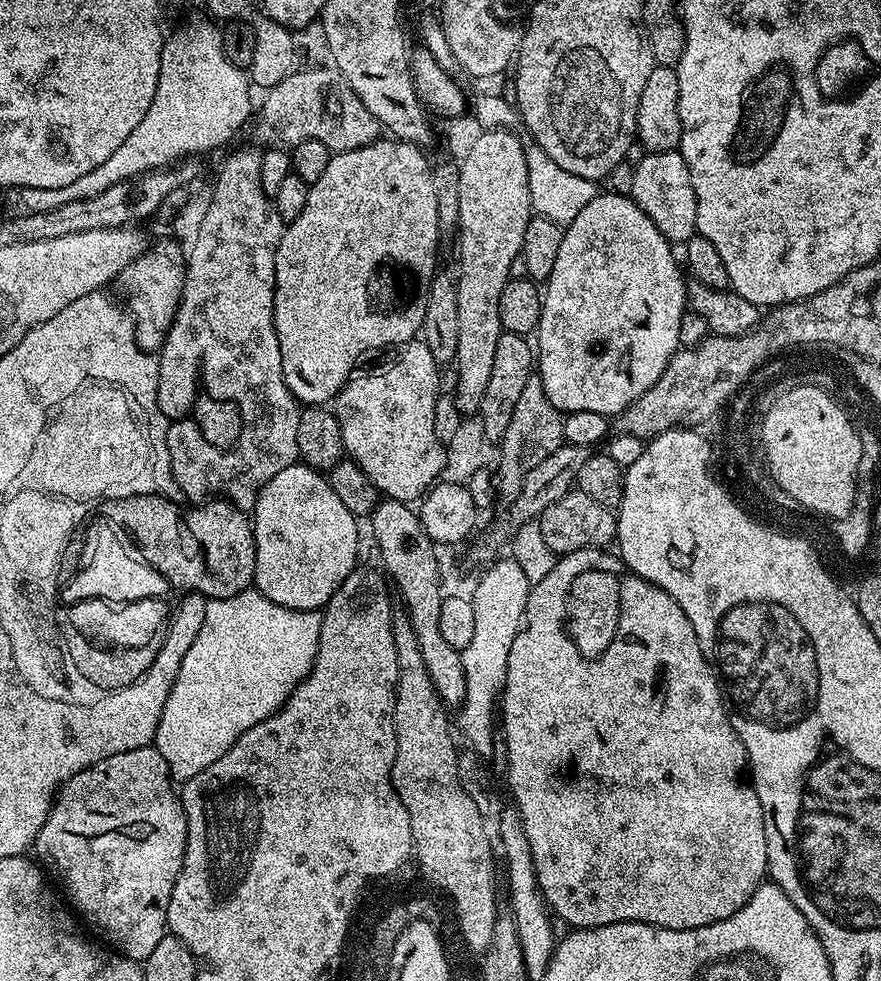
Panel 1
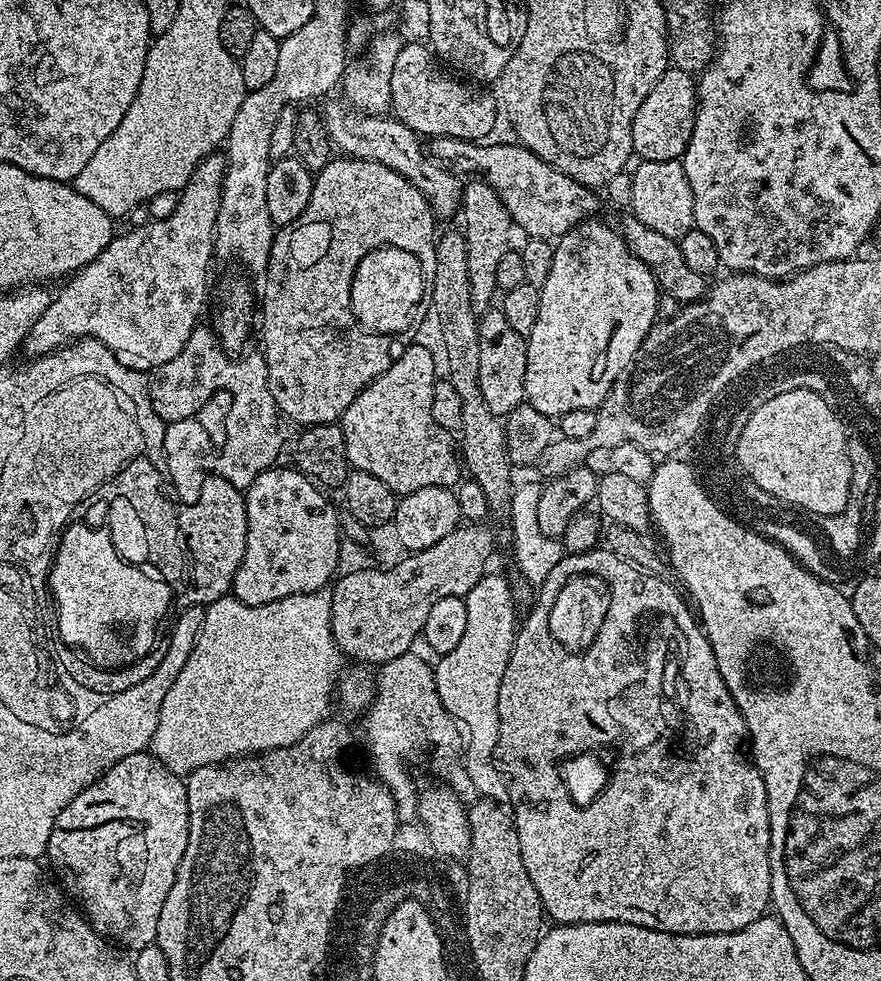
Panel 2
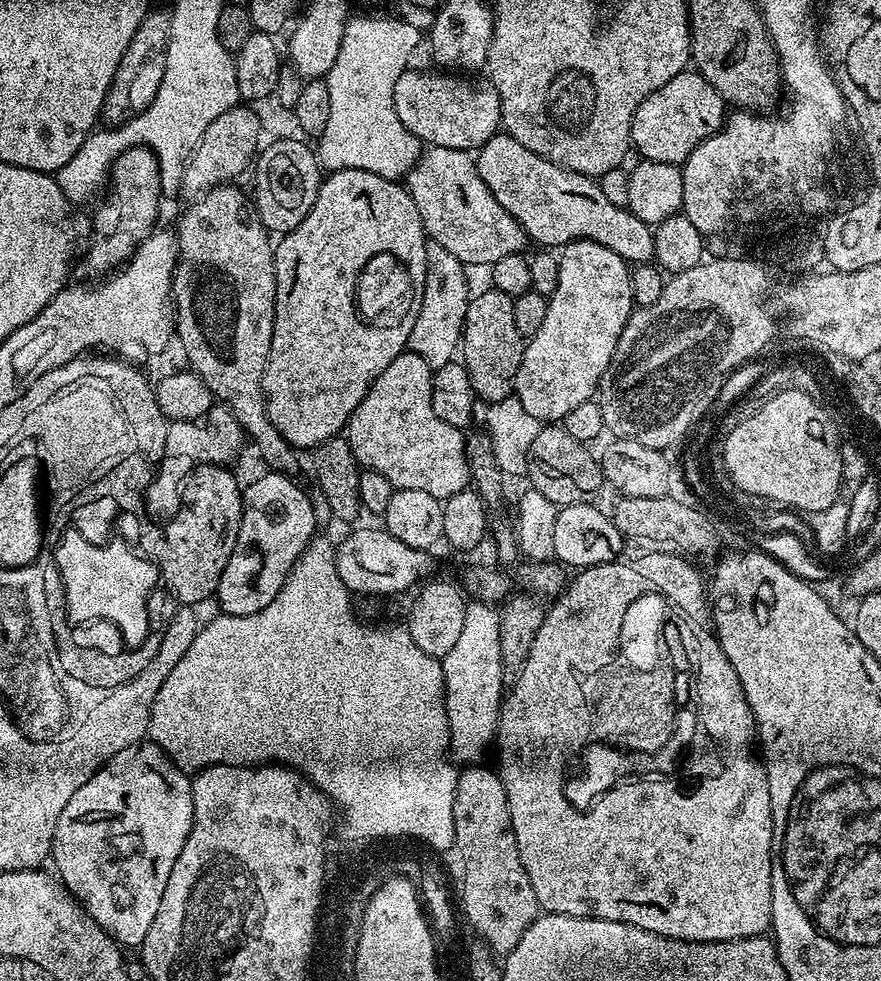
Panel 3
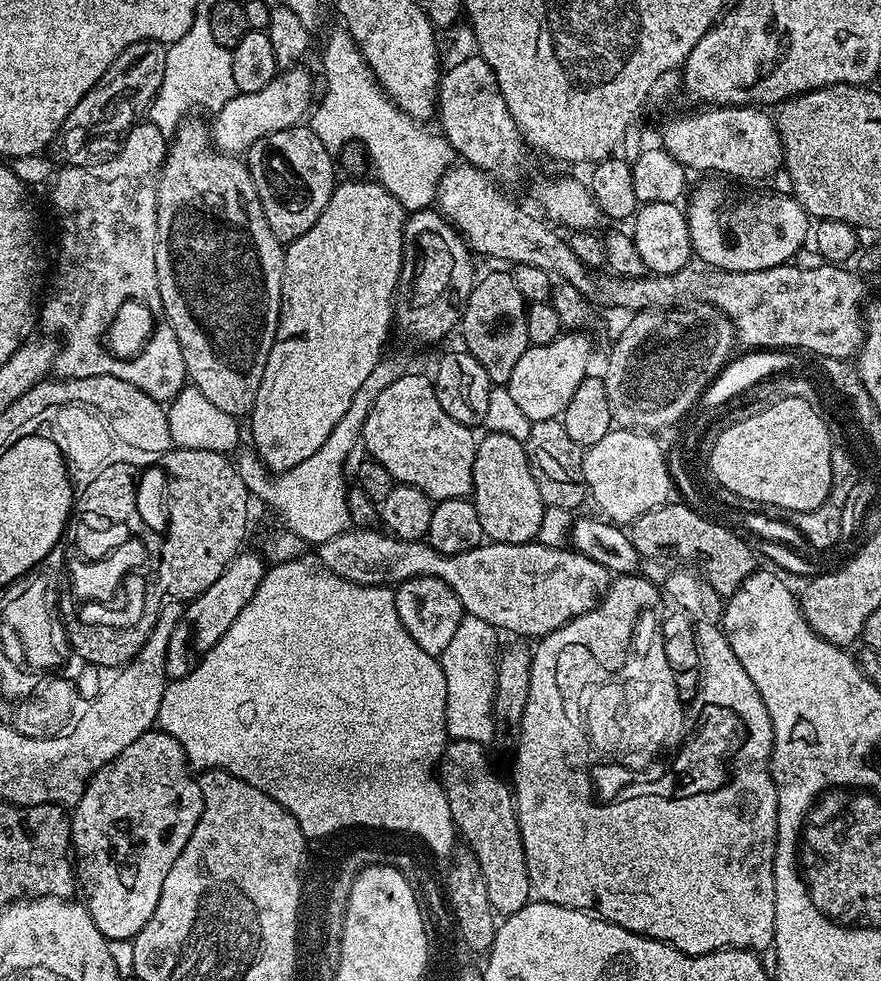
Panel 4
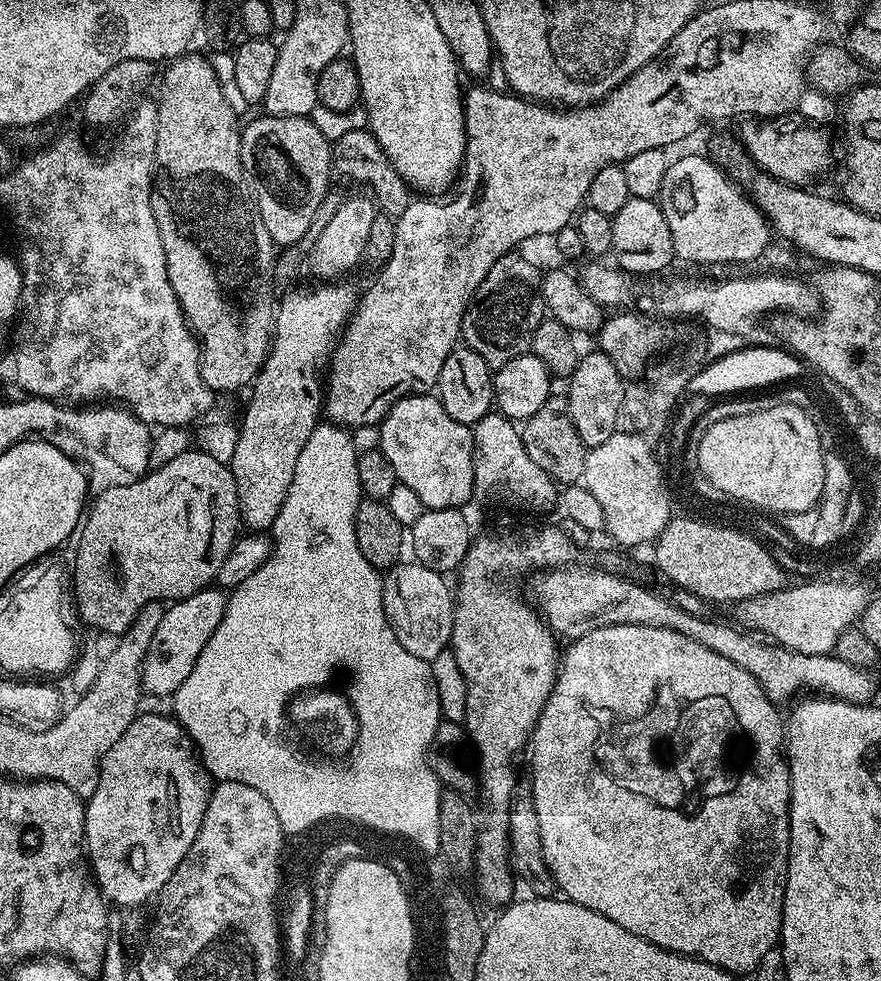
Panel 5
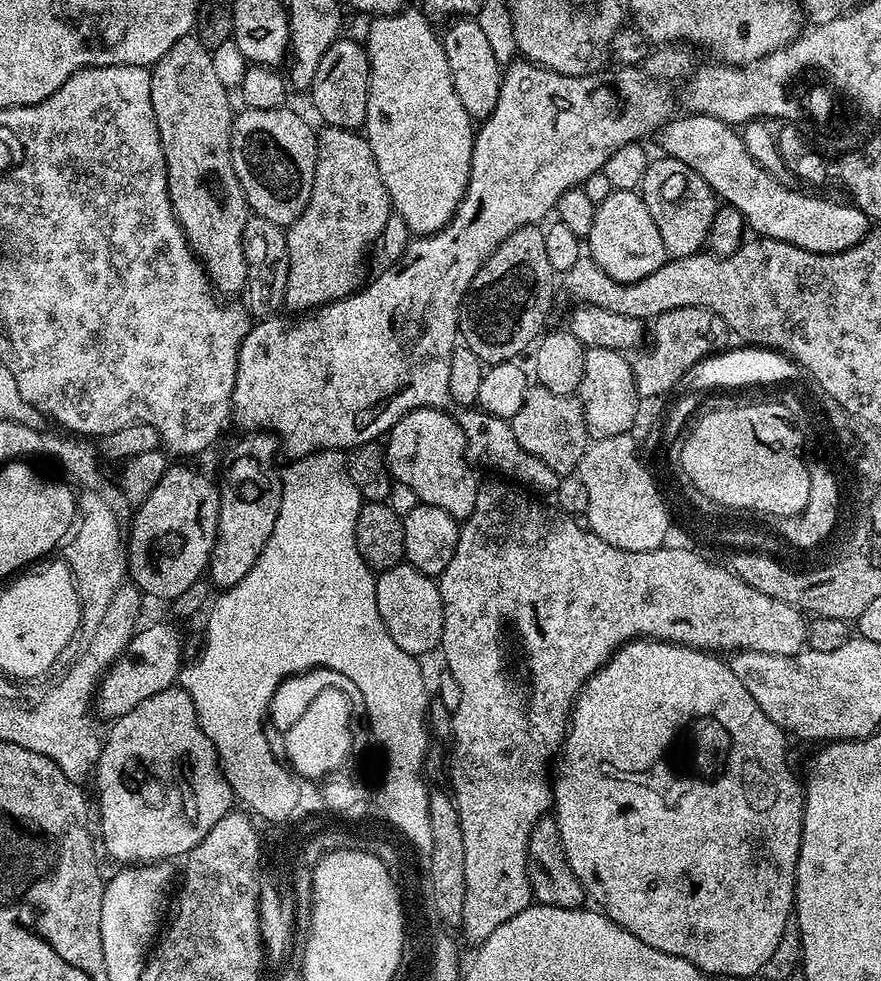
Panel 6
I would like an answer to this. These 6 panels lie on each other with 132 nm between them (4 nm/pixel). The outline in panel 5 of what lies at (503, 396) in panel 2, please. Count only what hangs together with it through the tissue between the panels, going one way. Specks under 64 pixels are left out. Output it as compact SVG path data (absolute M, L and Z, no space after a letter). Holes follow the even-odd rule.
M509 254L498 258L498 262L494 262L494 266L490 266L486 278L482 278L482 282L476 293L472 295L472 301L468 303L468 309L464 311L462 318L460 330L463 343L467 347L473 348L490 366L499 366L525 355L531 349L534 330L538 330L538 326L546 318L544 296L540 293L541 269L536 269L526 257L516 255Z

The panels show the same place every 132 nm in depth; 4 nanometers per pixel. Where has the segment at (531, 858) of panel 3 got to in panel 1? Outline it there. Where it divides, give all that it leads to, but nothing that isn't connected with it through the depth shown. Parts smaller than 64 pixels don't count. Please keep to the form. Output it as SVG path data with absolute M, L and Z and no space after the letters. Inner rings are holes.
M583 548L577 552L563 553L557 559L556 565L550 570L550 574L537 584L531 585L526 598L526 610L524 611L524 623L521 624L518 634L514 634L514 646L510 646L510 658L506 666L506 678L504 679L504 688L502 691L502 716L504 712L504 748L508 751L508 788L512 791L512 796L515 807L520 814L520 821L526 830L526 842L530 842L530 854L534 858L534 870L538 878L538 886L544 894L544 901L547 902L549 909L557 917L561 916L566 923L572 924L573 929L578 928L597 928L598 926L606 926L607 924L621 924L622 922L630 922L631 924L653 924L659 928L669 928L670 930L690 930L698 926L710 926L714 922L722 922L726 918L730 918L738 910L742 910L742 906L752 897L754 890L765 883L766 873L768 870L768 851L766 850L766 834L764 833L764 811L756 797L756 791L750 787L740 775L745 775L746 772L746 757L744 747L740 741L740 735L734 730L734 726L728 717L728 710L724 702L724 693L720 691L720 681L716 679L712 667L708 664L708 659L702 654L702 650L698 646L698 638L694 634L694 626L690 626L690 618L686 618L686 614L682 610L682 606L678 606L676 599L670 594L666 594L666 590L662 590L658 586L654 586L650 582L646 582L640 576L631 574L625 575L621 579L621 606L620 617L618 618L617 632L614 634L613 641L610 642L609 648L604 654L595 660L587 660L578 650L578 646L568 635L566 631L566 620L562 615L560 617L560 584L569 586L575 582L580 574L590 570L610 571L619 573L622 568L622 561L619 555L613 554L611 551L602 548Z

